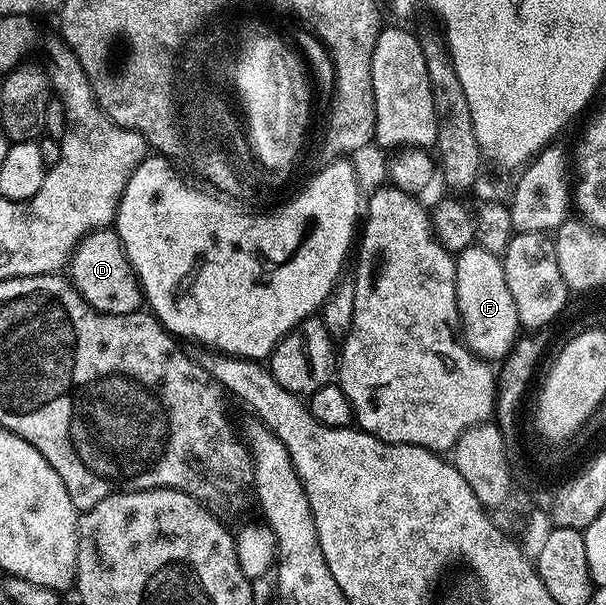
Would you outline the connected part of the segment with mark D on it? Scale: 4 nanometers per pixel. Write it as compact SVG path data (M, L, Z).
M103 229L87 233L70 257L68 278L95 311L105 315L123 315L143 310L144 296L138 283L138 274L128 261L117 230Z

